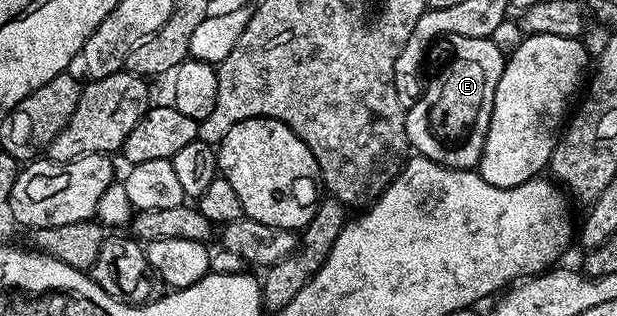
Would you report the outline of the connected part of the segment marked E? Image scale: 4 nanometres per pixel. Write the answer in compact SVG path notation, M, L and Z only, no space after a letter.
M450 35L449 43L451 46L447 49L447 62L443 65L443 70L436 75L435 78L426 82L423 96L417 99L417 103L413 103L411 109L406 110L407 115L407 143L408 146L418 156L428 157L429 160L435 161L439 165L444 165L446 169L469 169L474 170L479 164L481 155L483 154L483 148L485 147L485 139L487 138L487 132L489 131L489 123L491 122L491 116L493 115L493 103L495 102L495 96L497 95L497 83L501 79L503 74L503 67L505 64L505 55L497 47L497 43L493 43L489 37L470 37L469 35Z

